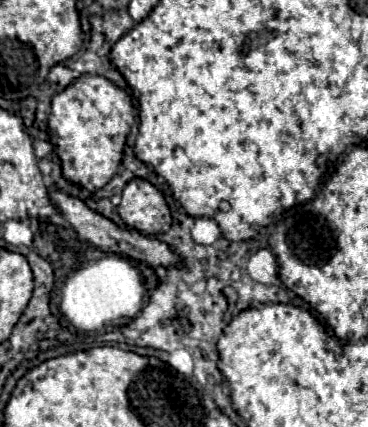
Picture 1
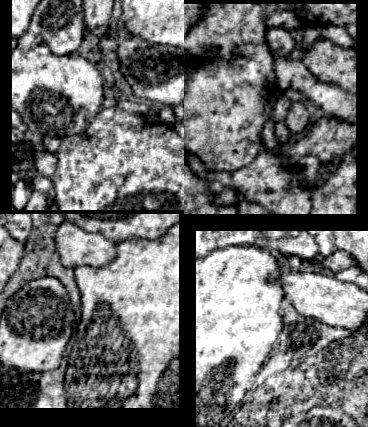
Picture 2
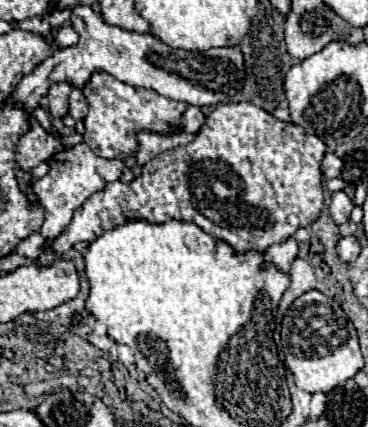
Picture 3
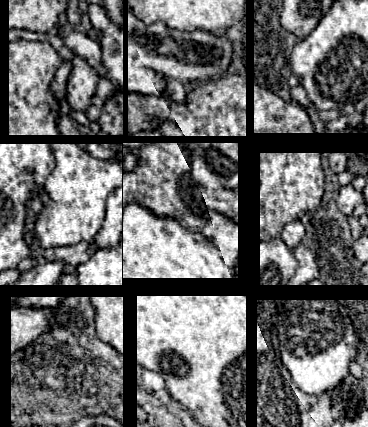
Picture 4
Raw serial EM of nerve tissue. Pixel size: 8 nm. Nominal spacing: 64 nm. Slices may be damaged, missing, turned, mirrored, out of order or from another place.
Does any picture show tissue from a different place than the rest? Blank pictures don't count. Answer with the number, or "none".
1

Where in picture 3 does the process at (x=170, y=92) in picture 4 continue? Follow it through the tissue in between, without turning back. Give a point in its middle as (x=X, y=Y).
(x=194, y=118)

